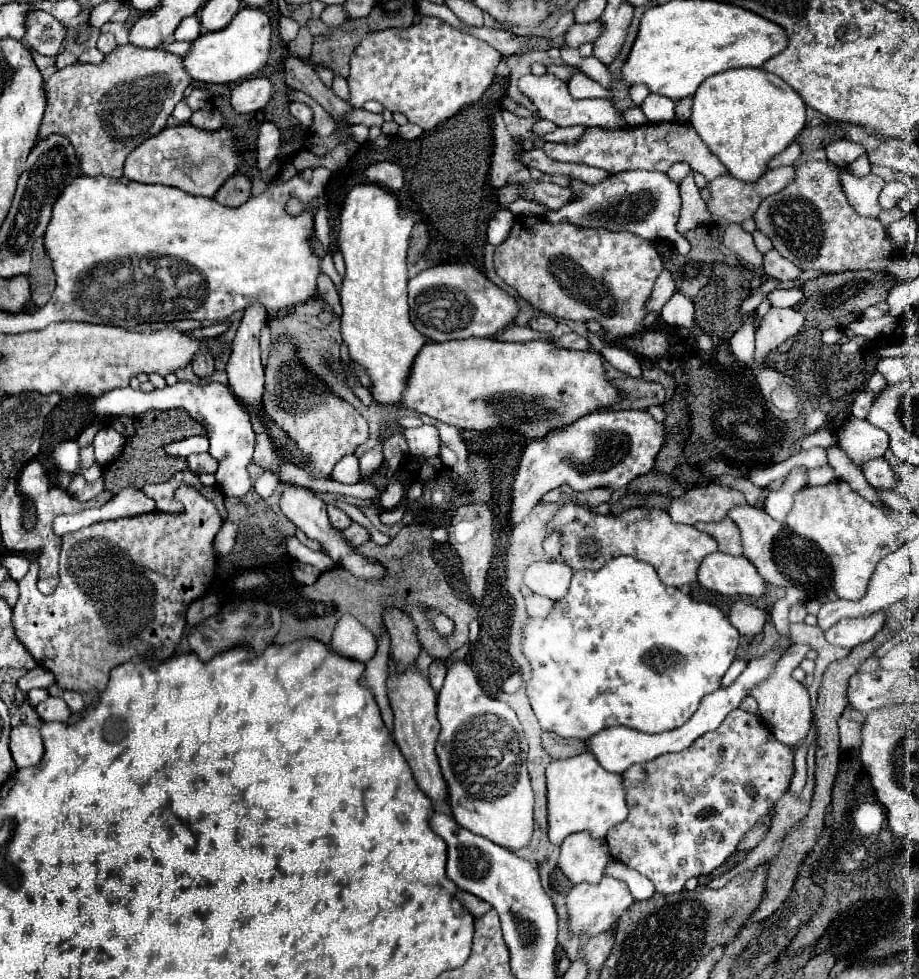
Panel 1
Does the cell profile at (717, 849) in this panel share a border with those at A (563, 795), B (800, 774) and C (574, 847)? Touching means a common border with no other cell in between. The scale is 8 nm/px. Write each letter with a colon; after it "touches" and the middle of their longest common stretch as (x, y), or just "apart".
A: touches (626, 804)
B: touches (794, 769)
C: touches (608, 848)

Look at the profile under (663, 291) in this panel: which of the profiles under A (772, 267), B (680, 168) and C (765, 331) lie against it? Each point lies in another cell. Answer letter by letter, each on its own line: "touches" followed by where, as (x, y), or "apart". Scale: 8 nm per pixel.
A: apart
B: apart
C: apart

